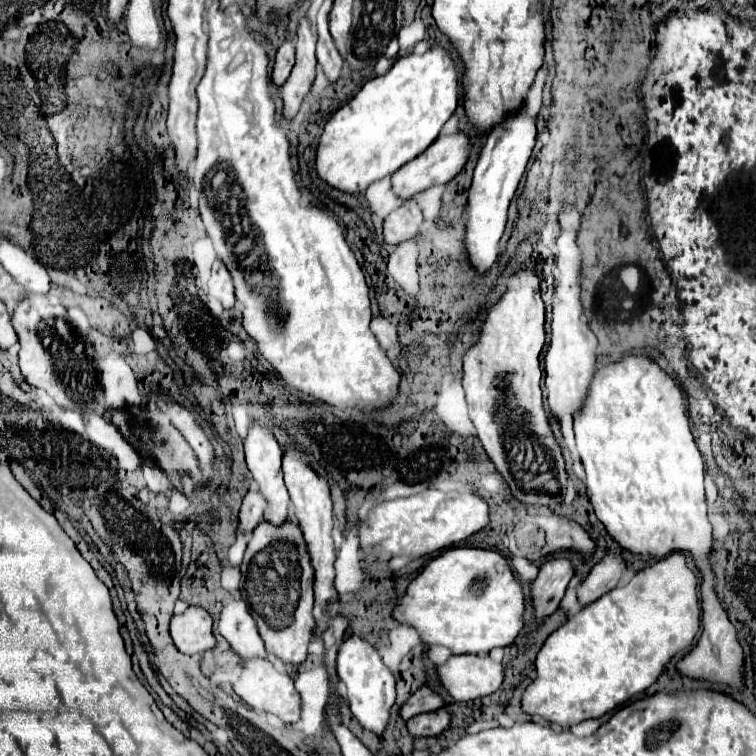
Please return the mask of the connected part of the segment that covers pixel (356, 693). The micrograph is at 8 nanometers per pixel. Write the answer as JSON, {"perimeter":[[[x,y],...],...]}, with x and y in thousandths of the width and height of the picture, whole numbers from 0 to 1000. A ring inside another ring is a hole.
{"perimeter":[[[462,841],[451,852],[446,865],[446,892],[459,910],[459,929],[462,929],[464,944],[475,952],[475,958],[483,966],[499,974],[507,974],[515,958],[517,934],[522,931],[522,897],[515,889],[515,884],[507,878],[499,860],[488,849],[472,841]]]}

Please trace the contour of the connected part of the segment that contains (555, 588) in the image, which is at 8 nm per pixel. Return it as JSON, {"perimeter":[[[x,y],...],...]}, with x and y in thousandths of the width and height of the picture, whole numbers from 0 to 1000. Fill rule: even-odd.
{"perimeter":[[[731,733],[724,738],[702,778],[708,812],[713,817],[721,817],[739,804],[758,759],[758,746],[750,733]]]}

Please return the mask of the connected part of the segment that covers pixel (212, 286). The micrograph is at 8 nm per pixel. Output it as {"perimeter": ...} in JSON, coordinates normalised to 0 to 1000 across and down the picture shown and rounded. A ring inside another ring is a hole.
{"perimeter":[[[290,341],[282,347],[279,368],[275,372],[275,385],[271,403],[287,423],[291,423],[298,407],[311,405],[311,389],[308,389],[308,373],[300,352],[290,347]]]}

